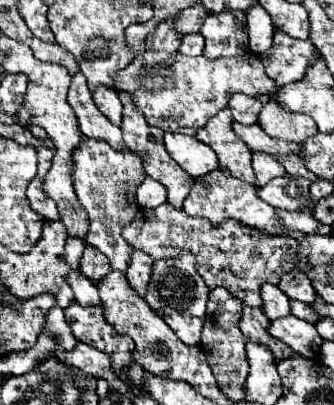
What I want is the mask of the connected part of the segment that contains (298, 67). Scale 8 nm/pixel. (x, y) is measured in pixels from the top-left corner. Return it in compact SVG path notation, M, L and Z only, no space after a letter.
M276 31L272 47L260 55L260 61L266 67L266 75L276 83L276 89L256 99L272 99L280 87L300 81L314 57L316 47L310 39L292 39L284 31Z

